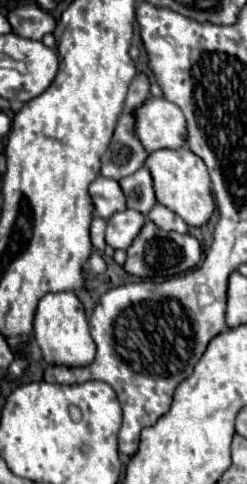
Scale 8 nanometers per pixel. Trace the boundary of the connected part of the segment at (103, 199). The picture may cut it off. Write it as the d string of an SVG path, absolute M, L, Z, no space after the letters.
M97 176L89 186L89 196L93 202L93 216L109 220L115 212L125 208L125 196L117 180Z

